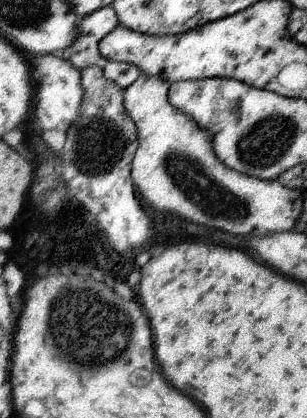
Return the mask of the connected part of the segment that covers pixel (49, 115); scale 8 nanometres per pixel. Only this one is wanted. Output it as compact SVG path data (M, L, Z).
M57 55L31 56L29 61L33 61L33 77L38 77L35 119L39 121L42 131L61 129L63 133L69 133L73 123L81 117L81 101L84 101L83 75L80 69Z

